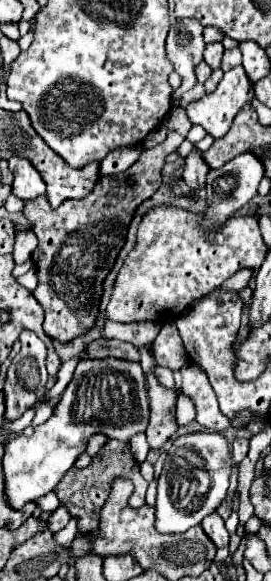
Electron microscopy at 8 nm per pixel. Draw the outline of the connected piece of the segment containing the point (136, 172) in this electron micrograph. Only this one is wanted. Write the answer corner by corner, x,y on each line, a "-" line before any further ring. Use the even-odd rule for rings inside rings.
169,131
163,143
143,151
139,161
125,173
101,177
93,191
83,199
67,199
57,209
45,201
45,195
25,203
23,215
33,225
33,233
39,239
37,249
31,255
31,261
39,271
39,285
33,295
45,311
43,329
49,337
65,343
95,325
103,291
101,283
125,243
131,217
139,203
157,191
161,185
165,157
181,143
183,137
177,131

